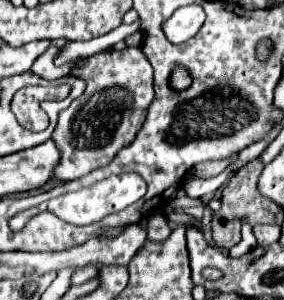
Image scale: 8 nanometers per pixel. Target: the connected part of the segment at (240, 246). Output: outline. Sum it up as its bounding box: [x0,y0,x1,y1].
[230,222,256,256]

